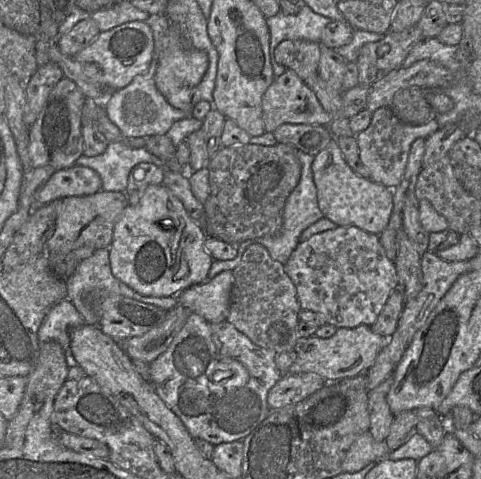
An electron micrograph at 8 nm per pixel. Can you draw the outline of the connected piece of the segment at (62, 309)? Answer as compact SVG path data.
M64 298L46 314L38 329L38 340L40 344L48 341L58 342L65 352L67 365L78 365L70 348L70 330L84 324L83 317L73 303Z

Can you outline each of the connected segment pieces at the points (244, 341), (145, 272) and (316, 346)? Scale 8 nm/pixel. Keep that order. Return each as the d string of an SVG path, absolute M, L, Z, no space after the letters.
M191 312L184 326L174 337L166 351L149 363L149 381L167 407L180 418L193 439L200 438L212 445L243 440L271 412L267 402L268 392L282 376L282 373L275 363L276 354L277 352L274 350L254 344L246 335L241 333L233 324L226 320L220 323L211 323L198 314Z
M163 184L150 185L136 205L129 204L115 223L109 247L112 274L140 294L148 296L175 296L182 290L208 279L213 262L205 250L206 234L193 221L183 203Z
M367 325L338 328L335 334L329 338L319 338L314 335L300 339L295 346L297 358L289 373L313 372L322 376L327 382L354 377L366 372L374 364L387 340L387 338L374 333Z

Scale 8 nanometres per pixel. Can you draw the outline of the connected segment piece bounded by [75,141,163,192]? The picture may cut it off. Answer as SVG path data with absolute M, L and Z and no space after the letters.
M118 141L109 143L105 152L98 156L82 155L75 166L94 170L102 180L103 191L125 192L131 170L143 162L163 167L163 162L145 147L131 148L124 141Z

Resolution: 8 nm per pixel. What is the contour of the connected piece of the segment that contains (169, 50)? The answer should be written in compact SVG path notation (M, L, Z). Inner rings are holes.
M170 23L169 29L162 40L162 51L155 73L156 88L171 106L179 110L188 109L193 90L202 81L208 65L207 53L189 47L181 35L180 29Z

